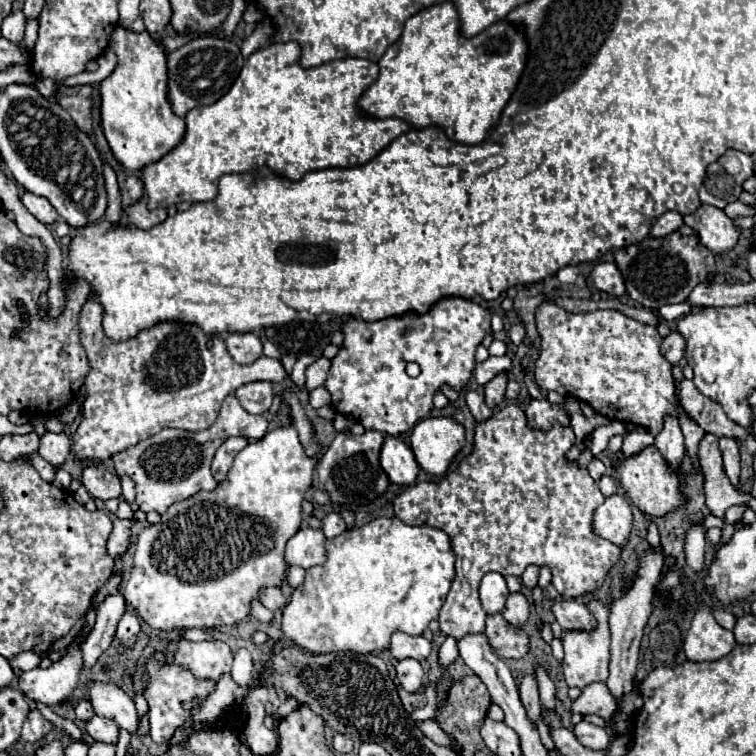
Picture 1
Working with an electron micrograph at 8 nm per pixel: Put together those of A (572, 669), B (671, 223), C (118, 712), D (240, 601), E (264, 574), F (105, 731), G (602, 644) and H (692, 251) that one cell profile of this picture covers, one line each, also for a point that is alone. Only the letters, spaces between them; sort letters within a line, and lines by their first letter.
A G
B
C
D E
F
H

